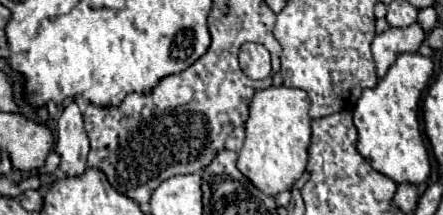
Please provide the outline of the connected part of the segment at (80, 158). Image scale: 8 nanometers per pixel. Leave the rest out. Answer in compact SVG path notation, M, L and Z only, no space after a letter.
M75 101L65 105L57 123L55 153L61 157L59 169L67 177L79 177L87 169L89 137L83 127L83 115Z

